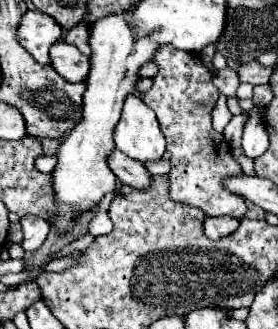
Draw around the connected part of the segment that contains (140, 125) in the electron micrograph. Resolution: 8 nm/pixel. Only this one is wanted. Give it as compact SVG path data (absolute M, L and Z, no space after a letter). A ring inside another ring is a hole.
M129 95L115 127L115 145L127 157L153 163L165 153L165 137L159 129L155 113L137 97Z

